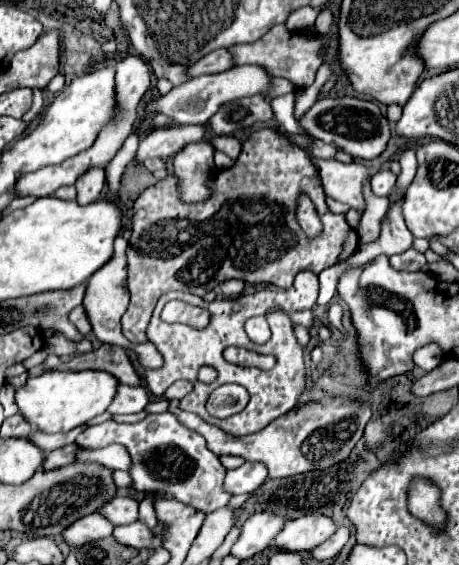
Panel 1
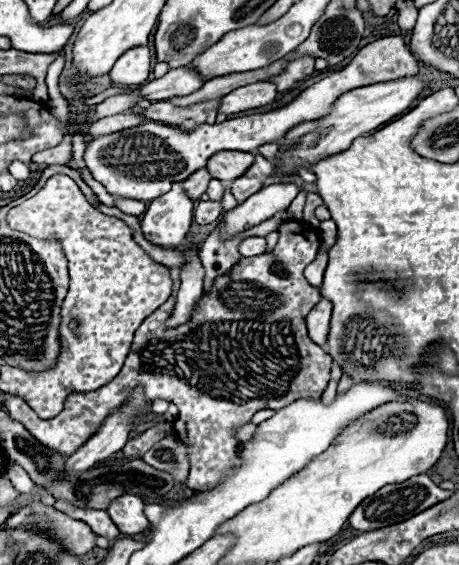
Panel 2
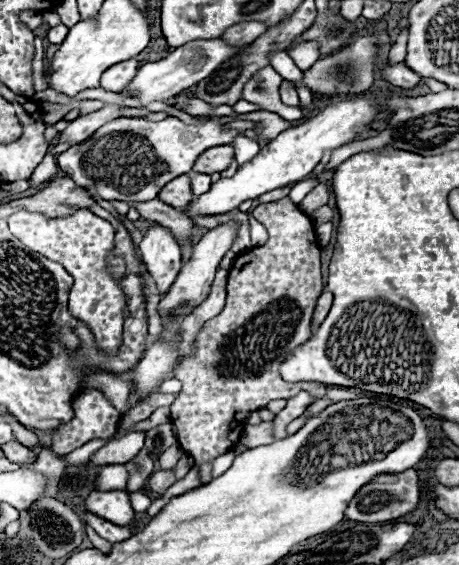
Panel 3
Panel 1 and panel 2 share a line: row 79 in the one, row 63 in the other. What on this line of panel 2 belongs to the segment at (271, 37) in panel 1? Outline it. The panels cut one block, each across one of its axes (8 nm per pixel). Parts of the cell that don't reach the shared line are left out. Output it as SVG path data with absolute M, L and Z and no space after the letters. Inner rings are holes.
M296 56L296 58L288 60L286 68L280 74L272 76L270 82L276 84L280 92L286 92L294 84L298 84L300 80L304 80L306 76L310 76L314 72L314 62L316 62L314 56Z

